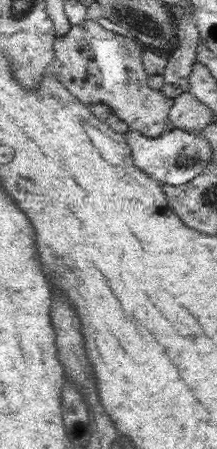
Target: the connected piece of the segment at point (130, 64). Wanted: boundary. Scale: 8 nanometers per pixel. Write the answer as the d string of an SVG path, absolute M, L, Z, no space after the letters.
M83 21L79 25L72 25L69 33L54 41L54 59L48 70L57 81L64 85L69 93L78 97L85 105L105 103L109 105L111 113L125 121L130 131L139 132L145 137L159 137L163 133L174 131L175 126L170 120L170 111L174 100L167 97L162 90L155 91L148 86L148 73L142 63L143 47L137 39L107 31L96 21Z

